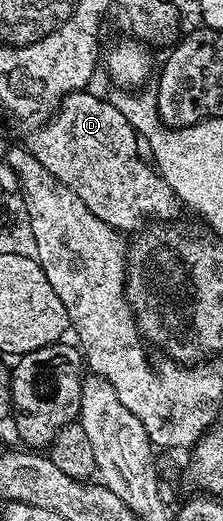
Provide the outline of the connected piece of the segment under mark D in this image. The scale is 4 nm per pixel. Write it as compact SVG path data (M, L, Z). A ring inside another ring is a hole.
M72 91L65 96L51 116L29 135L28 151L58 181L73 189L90 213L121 233L135 232L150 220L171 220L168 218L178 208L176 195L159 172L140 157L140 139L130 121L107 98L99 99L90 92Z

